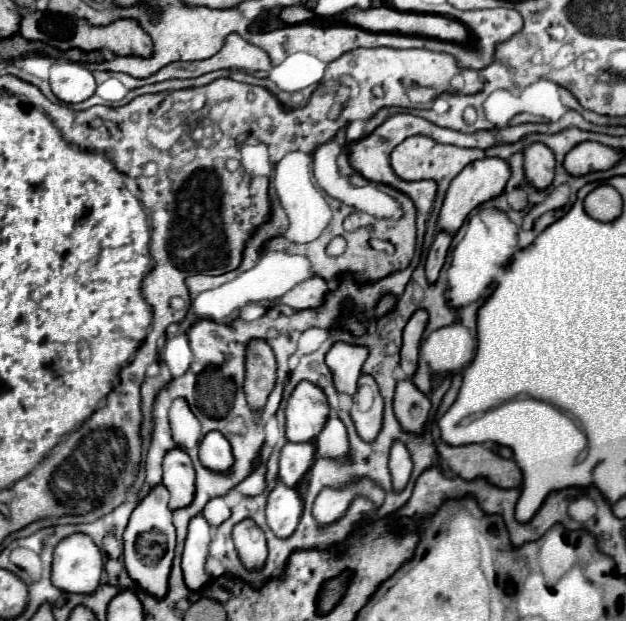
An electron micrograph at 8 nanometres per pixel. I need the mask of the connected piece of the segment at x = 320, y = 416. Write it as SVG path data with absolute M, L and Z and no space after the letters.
M300 382L286 404L286 438L290 442L312 442L328 418L324 392L312 382Z

